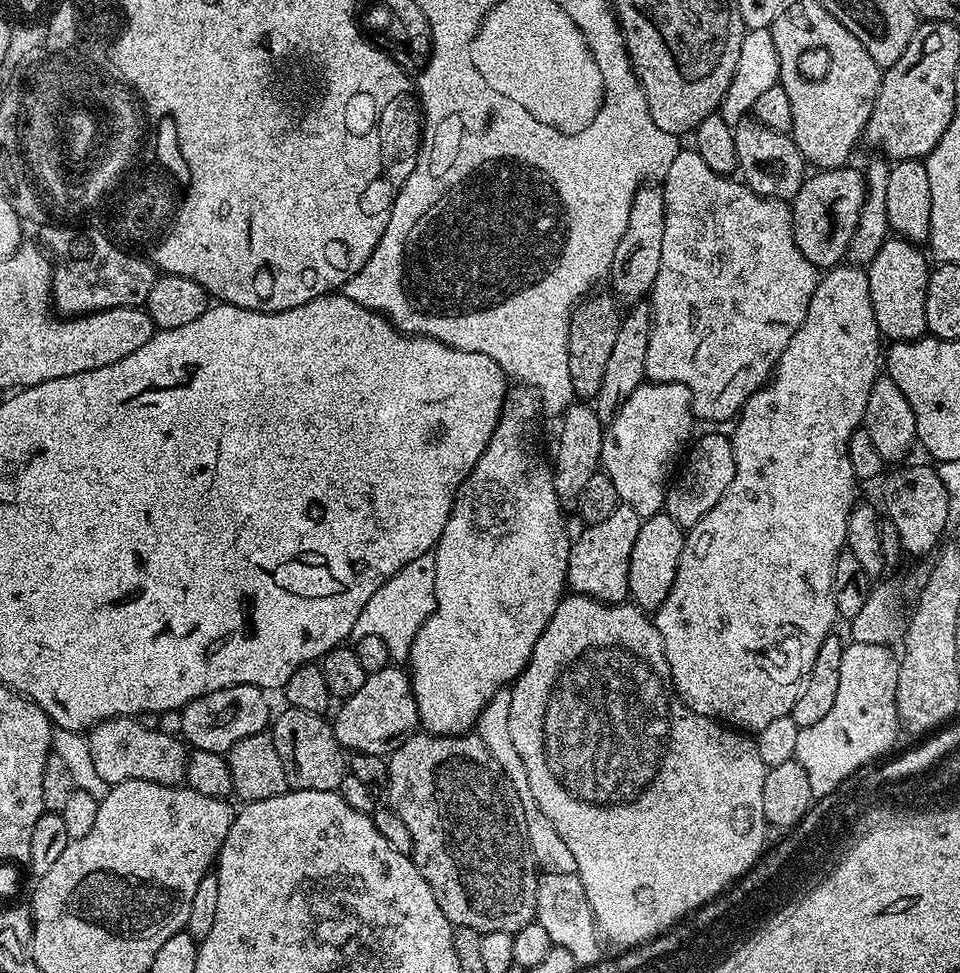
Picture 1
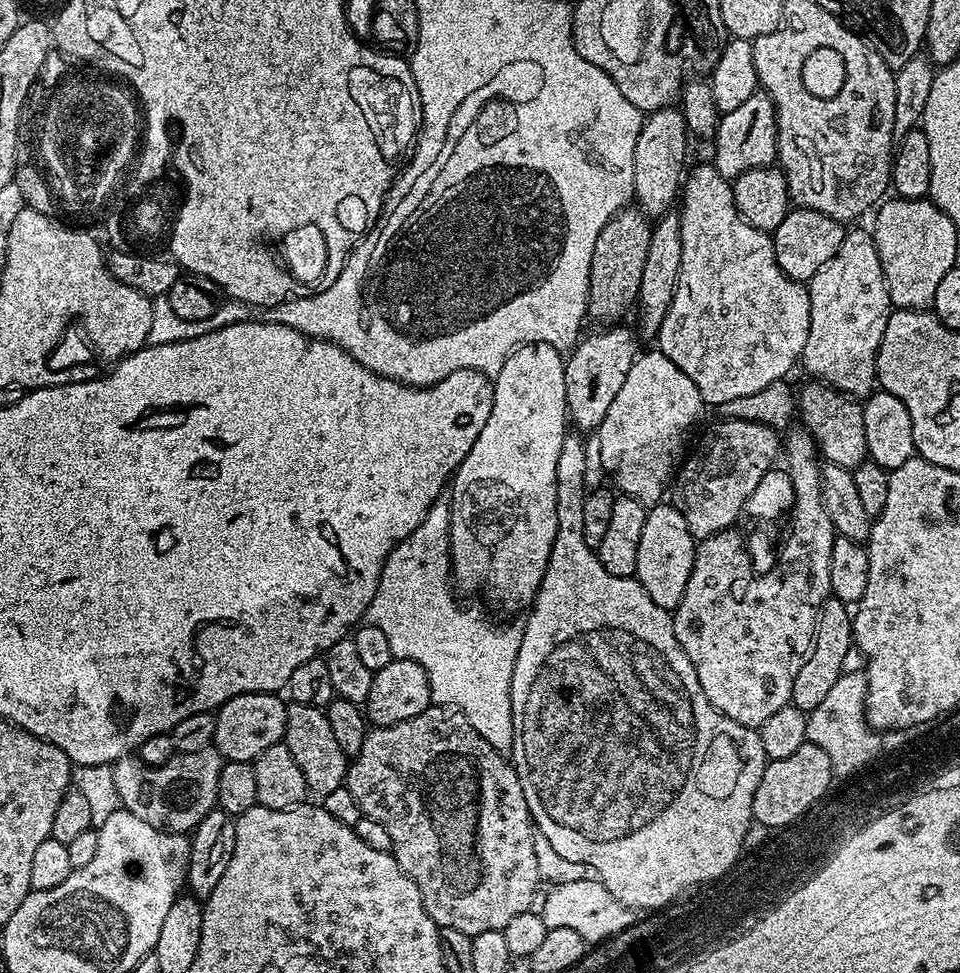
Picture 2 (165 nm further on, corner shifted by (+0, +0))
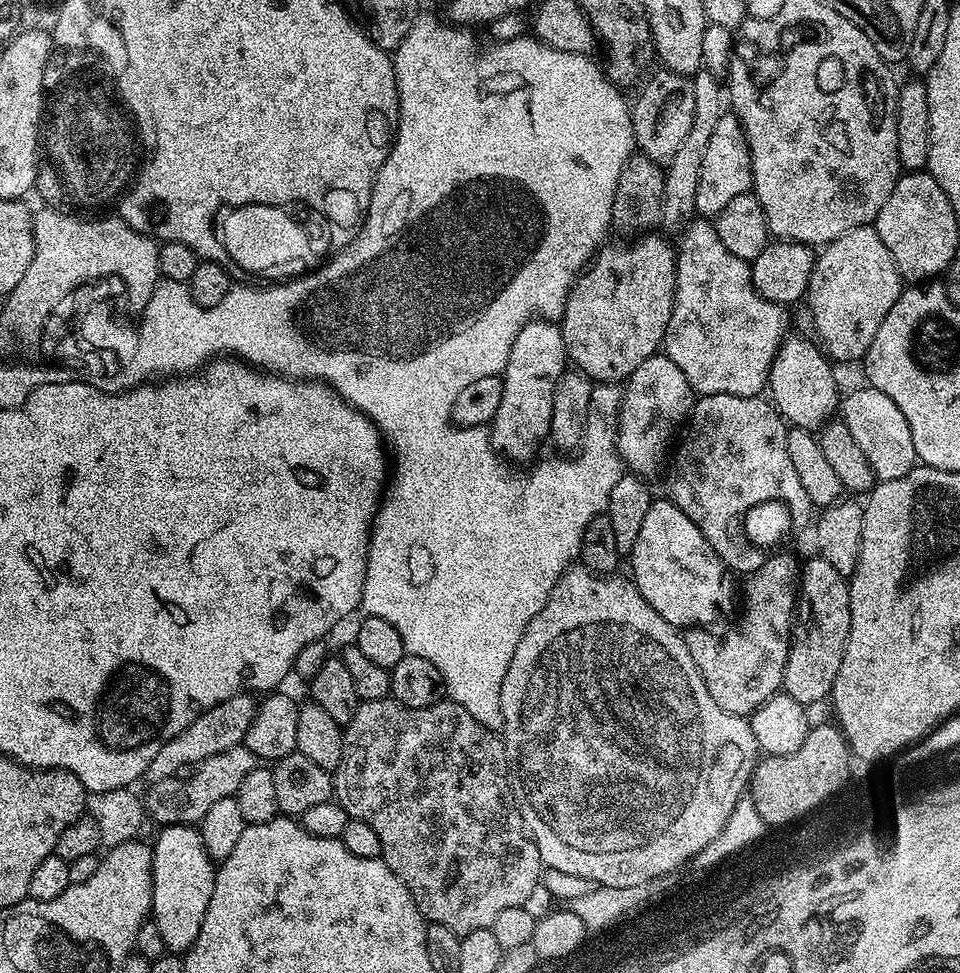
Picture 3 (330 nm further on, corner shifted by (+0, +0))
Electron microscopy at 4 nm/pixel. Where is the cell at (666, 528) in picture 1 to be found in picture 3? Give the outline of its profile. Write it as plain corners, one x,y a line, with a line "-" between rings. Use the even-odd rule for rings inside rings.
653,499
650,510
646,510
646,519
638,529
638,542
634,542
630,553
630,579
638,586
642,598
646,598
646,602
654,606
673,628
687,630
712,626
724,608
732,604
732,588
724,584
724,563
714,546
706,542
702,530
698,530
671,499
663,499

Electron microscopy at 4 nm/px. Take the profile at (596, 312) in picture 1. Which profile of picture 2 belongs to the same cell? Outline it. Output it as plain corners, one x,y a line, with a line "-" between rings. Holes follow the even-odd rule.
625,206
606,226
602,226
602,234
598,234
598,242
594,242
594,254
590,258
590,278
588,279
588,315
589,321
597,320
597,325
612,326
624,315
633,311
638,298
638,286
642,286
642,265
646,262
646,250
650,246
652,224
635,206

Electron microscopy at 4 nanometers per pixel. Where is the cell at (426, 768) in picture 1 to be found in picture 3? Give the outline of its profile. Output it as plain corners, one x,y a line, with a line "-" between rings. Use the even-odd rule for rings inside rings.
442,698
437,704
425,708
407,708
394,699
361,700
352,721
343,729
344,757
340,759
340,767
334,772
335,799
348,812
353,820
366,822
366,826
374,829
380,843
380,856
398,878
410,890
418,910
424,915
425,921
441,924
457,934
491,928
494,918
502,910
510,910
510,906
524,906
529,903
535,888
542,884
542,865
538,846
532,841
528,829
524,827
524,819
516,804
516,796
512,793
508,754
504,751
503,739
490,731
482,722
478,722
460,704

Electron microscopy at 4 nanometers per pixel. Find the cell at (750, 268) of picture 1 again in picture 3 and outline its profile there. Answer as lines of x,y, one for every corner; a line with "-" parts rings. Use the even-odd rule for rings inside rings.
693,219
680,238
674,310
670,326
666,326
663,355
669,356
674,366
686,374
693,393
700,396
761,395
768,387
770,366
789,331
785,309
763,300
754,290
749,261
734,258
722,246
715,223

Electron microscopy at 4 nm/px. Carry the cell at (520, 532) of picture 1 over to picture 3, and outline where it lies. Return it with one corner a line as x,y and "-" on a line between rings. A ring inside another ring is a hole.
537,318
529,320
518,330
518,338
514,338
514,346
502,373
502,402
498,402
498,414
490,425
492,443
496,445
497,452
509,461
535,461
540,443
549,439
554,414
554,394
560,375
566,370
567,360
568,351
559,323

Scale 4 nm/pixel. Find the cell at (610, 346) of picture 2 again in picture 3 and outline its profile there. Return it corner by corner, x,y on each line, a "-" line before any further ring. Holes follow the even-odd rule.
640,234
635,237
633,244
611,244
605,243
603,247
597,251
592,257
592,263
580,273
580,277
576,280
576,285
570,290
568,301
566,302
566,310
564,316
559,320
560,333
564,339
564,345
568,351
568,360
571,361
579,371
585,372
588,379
593,382
602,384
620,384
627,381
630,374
634,374
634,370
638,370
638,366
642,366
642,362
646,362
646,358
657,355
661,351
664,335
666,334
666,326
670,326
670,314
674,310
674,294
676,293
676,254
677,249
667,240
669,237
652,236
656,234

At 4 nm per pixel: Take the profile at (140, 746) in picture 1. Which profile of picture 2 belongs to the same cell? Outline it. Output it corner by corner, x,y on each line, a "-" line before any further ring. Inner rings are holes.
214,746
194,750
193,753
177,751
165,764
147,764
138,757
136,754
123,756
121,760
111,765
118,798
123,808
130,814
138,814
138,818
142,818
143,822
148,822
150,826
163,832
188,834
198,826
198,822
202,822
202,818
206,818
208,812
217,807
218,774
222,774
222,766
226,761

